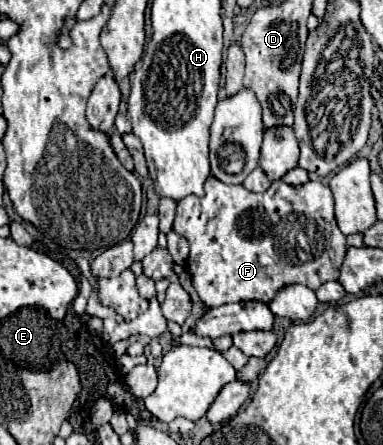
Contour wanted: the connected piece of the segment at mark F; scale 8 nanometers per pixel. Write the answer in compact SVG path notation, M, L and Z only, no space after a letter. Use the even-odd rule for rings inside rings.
M210 176L204 182L204 192L202 198L188 196L178 202L172 230L190 244L186 272L192 276L192 286L208 308L248 300L268 304L284 286L304 284L316 290L328 280L338 280L346 256L346 236L334 220L334 196L322 182L310 180L302 186L290 186L282 180L274 180L266 192L256 194L244 186L230 186Z

